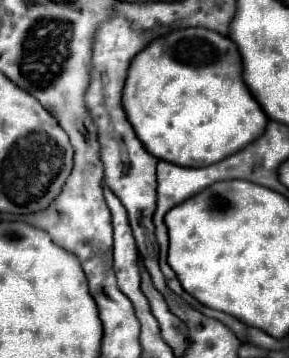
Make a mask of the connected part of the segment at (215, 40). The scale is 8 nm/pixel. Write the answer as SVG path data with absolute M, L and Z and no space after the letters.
M209 29L171 31L135 55L123 87L123 109L153 157L183 167L213 165L247 147L267 125L267 115L243 81L235 43Z

